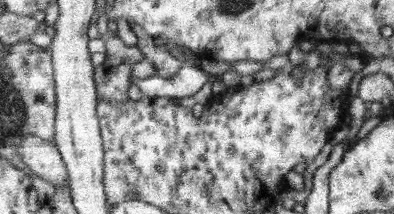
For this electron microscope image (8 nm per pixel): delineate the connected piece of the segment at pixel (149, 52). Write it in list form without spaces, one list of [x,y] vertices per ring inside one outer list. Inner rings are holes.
[[[128,22],[129,28],[137,38],[136,46],[141,50],[141,54],[146,60],[152,62],[156,70],[154,75],[160,78],[173,78],[185,66],[188,61],[186,58],[175,58],[168,50],[155,44],[154,36],[145,32],[141,26],[133,22]]]

